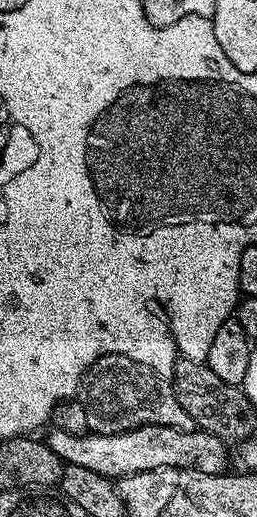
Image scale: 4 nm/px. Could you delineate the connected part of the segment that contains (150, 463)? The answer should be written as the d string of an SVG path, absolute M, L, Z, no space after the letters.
M142 425L136 429L130 429L124 433L114 433L113 435L101 435L100 433L86 432L81 434L79 437L77 435L69 435L69 431L61 431L60 429L52 428L50 430L51 434L45 437L47 445L53 452L59 456L60 462L65 465L76 464L79 467L87 467L90 471L99 472L100 475L105 476L110 479L118 479L125 473L140 473L141 471L153 471L154 469L164 469L165 467L173 467L174 469L196 469L202 473L221 473L228 468L227 461L229 465L229 449L227 453L228 446L225 444L224 438L214 437L211 433L205 433L202 431L196 431L194 428L189 429L174 429L168 425Z

